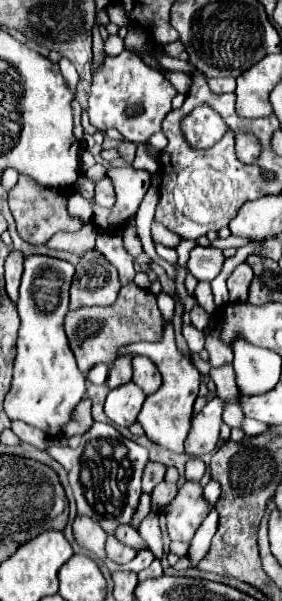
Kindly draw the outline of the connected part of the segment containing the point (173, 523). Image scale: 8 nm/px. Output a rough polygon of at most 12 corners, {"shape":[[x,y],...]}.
{"shape":[[199,482],[165,506],[171,540],[191,542],[211,512]]}

